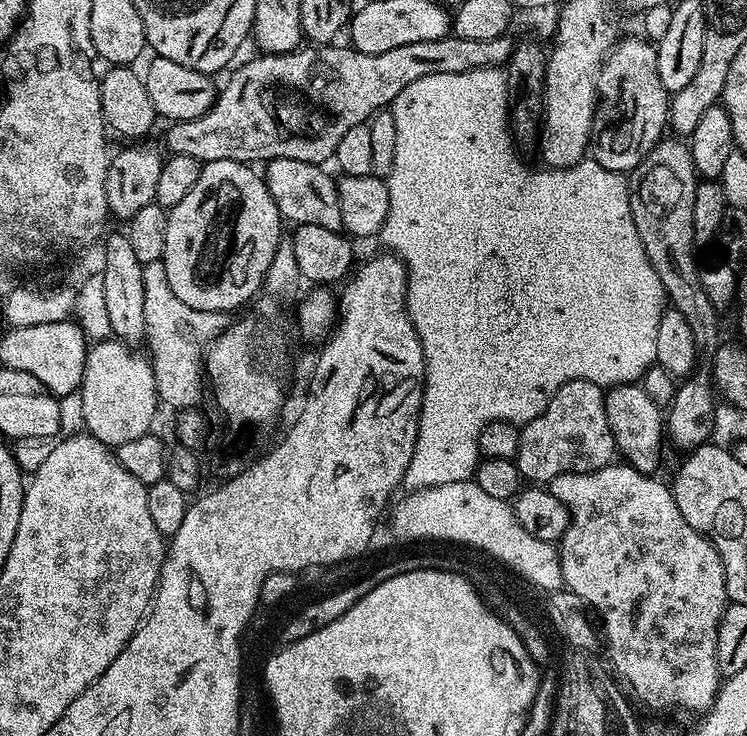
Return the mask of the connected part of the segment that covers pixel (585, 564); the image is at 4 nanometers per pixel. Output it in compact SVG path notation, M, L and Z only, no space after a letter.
M613 462L607 468L599 468L597 472L567 472L547 481L548 492L567 504L568 512L572 515L566 534L558 544L560 565L567 591L578 594L585 605L592 607L593 604L600 611L600 616L604 619L604 632L608 635L608 648L612 651L612 660L616 663L617 670L620 671L619 679L632 687L631 695L633 697L636 695L646 707L653 708L656 712L681 708L684 712L704 714L716 703L722 688L722 669L720 659L716 656L716 643L720 621L723 620L730 604L728 571L724 568L724 557L721 556L719 548L707 536L700 533L695 523L689 522L682 514L680 501L674 495L673 489L669 485L667 488L662 481L655 480L656 478L655 475L634 470L627 462Z

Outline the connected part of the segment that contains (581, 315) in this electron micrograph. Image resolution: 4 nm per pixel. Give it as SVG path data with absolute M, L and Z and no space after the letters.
M475 68L462 74L430 74L426 78L418 78L418 82L410 82L397 94L394 101L396 108L396 153L392 156L392 173L386 176L388 185L388 197L390 206L388 207L388 220L381 226L378 233L378 240L385 244L387 251L391 255L404 261L408 269L408 316L412 319L416 332L420 335L420 341L424 347L424 401L420 404L420 434L416 440L416 453L410 462L407 471L404 472L403 483L411 486L413 489L433 488L442 486L450 482L462 482L475 477L476 465L480 463L480 435L482 430L490 422L495 420L509 420L511 424L523 426L528 424L538 414L546 410L552 395L558 391L563 384L569 384L571 380L589 380L601 386L615 386L619 384L635 384L643 377L649 367L656 364L656 351L658 350L659 326L666 311L666 293L650 258L642 244L642 238L634 224L634 214L632 213L632 194L630 184L621 173L614 170L606 170L595 159L585 158L573 168L561 168L559 170L543 170L544 172L531 172L522 161L516 157L516 148L512 145L514 141L513 133L510 131L510 100L508 104L508 88L510 92L510 80L507 75L503 76L500 68Z

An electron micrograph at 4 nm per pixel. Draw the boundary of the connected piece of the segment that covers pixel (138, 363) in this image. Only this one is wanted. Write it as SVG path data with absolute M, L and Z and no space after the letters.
M116 338L93 343L84 360L84 374L78 389L87 435L109 446L119 446L149 435L158 407L156 372L148 356L139 356L135 347Z

